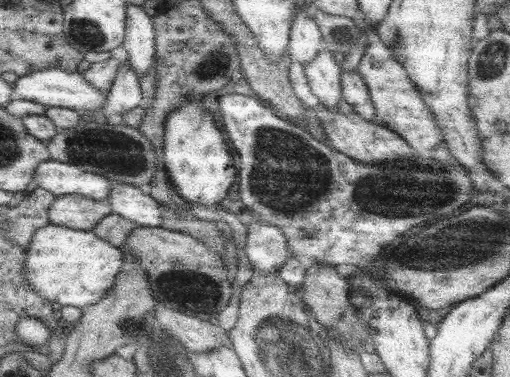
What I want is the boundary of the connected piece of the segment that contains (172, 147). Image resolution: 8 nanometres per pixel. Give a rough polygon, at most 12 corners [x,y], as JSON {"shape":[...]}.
{"shape":[[202,110],[166,118],[160,162],[182,200],[208,208],[236,180]]}

